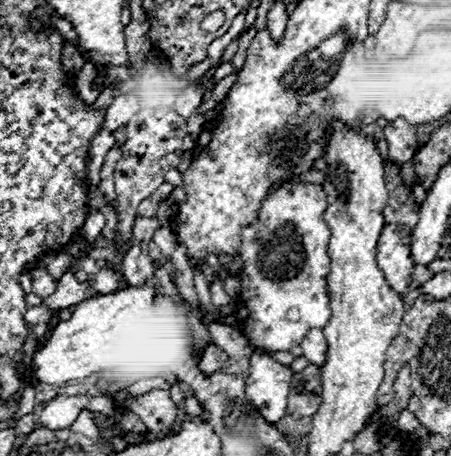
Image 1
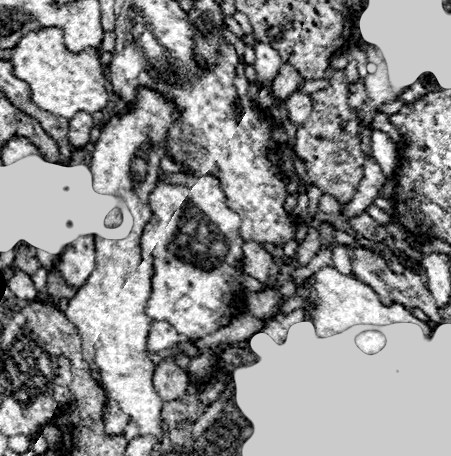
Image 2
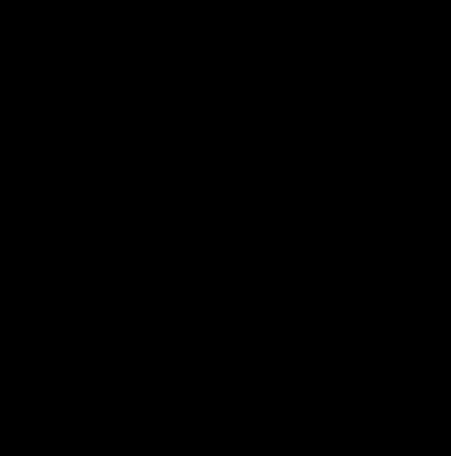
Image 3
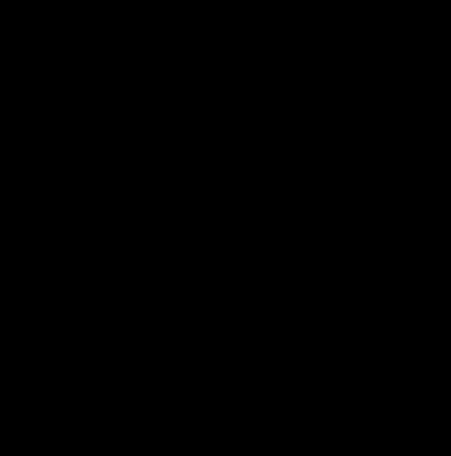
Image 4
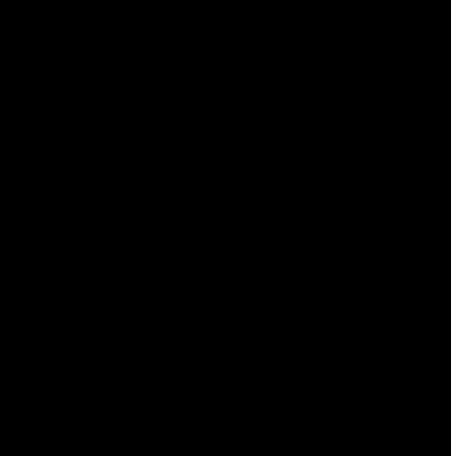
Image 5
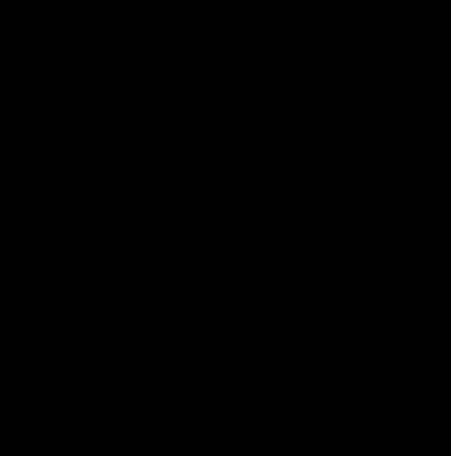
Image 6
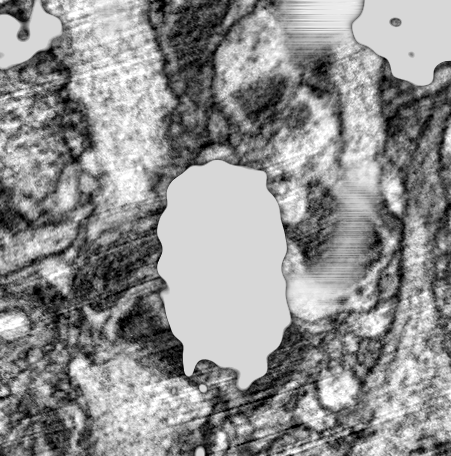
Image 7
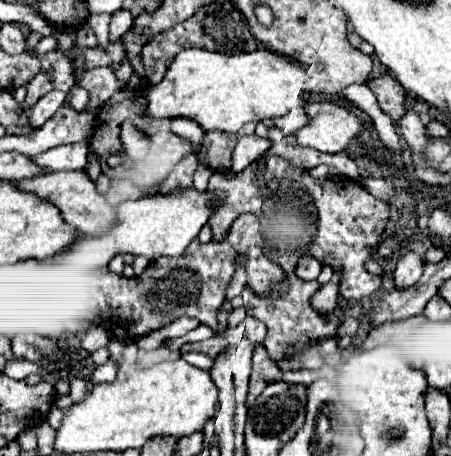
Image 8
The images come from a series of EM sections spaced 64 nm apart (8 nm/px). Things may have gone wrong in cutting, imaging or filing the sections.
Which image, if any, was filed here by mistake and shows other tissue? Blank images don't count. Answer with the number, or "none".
8

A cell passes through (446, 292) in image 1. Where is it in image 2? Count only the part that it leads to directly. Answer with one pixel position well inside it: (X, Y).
(21, 284)

